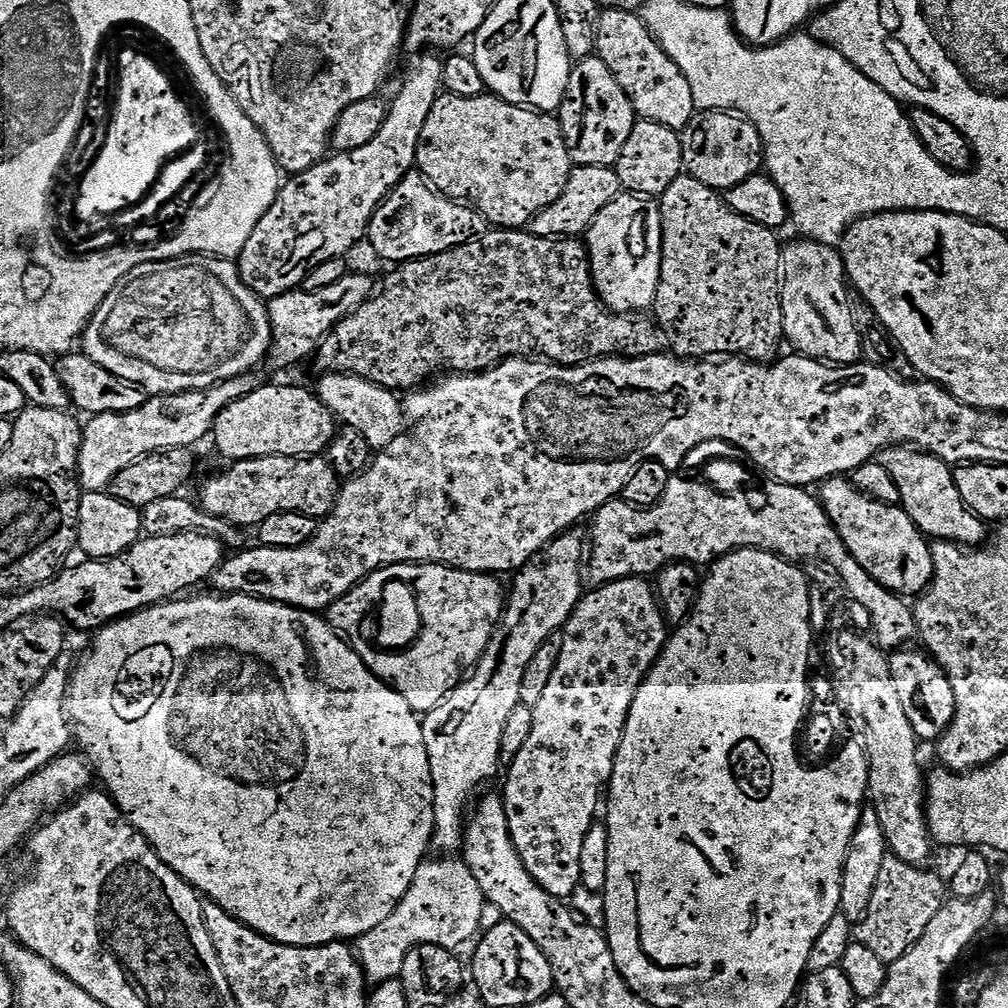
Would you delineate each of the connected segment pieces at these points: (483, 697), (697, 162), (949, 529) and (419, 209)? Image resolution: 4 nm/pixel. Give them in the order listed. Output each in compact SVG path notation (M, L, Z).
M568 530L560 534L547 545L543 553L544 568L529 566L515 573L516 580L510 584L510 591L506 596L504 615L500 623L492 632L486 650L481 654L476 667L471 669L470 675L461 680L454 691L449 692L438 707L430 710L423 717L424 741L426 754L430 758L430 774L432 775L432 789L434 790L434 830L432 831L432 844L440 847L444 854L461 847L462 821L465 819L464 807L472 796L479 780L488 780L501 767L499 758L500 743L504 727L512 716L516 707L520 706L520 690L522 688L522 674L526 674L526 666L530 666L530 658L538 654L538 650L548 640L553 639L563 629L572 611L578 606L580 597L586 591L586 576L582 565L586 560L586 540L576 533Z
M697 111L680 133L680 145L684 172L702 182L702 186L714 188L721 194L764 168L764 139L754 125L739 114Z
M912 454L909 460L900 460L891 469L893 482L900 495L899 503L925 537L933 541L947 540L961 546L980 546L985 543L985 521L978 519L963 504L958 486L952 477L953 469L931 454Z
M427 190L422 196L422 201L418 206L416 203L408 202L405 206L396 202L393 195L387 195L384 201L389 203L389 207L386 208L386 212L389 212L391 220L386 224L386 230L384 230L384 224L380 224L380 216L378 214L378 220L372 220L372 223L368 225L367 235L372 236L372 248L381 256L384 260L396 260L392 262L403 262L405 260L417 260L423 256L433 256L434 254L442 254L446 250L454 250L454 246L462 246L468 240L473 237L483 236L486 231L485 221L482 219L479 212L475 208L469 208L466 204L459 204L457 200L450 200L446 196L442 196L439 193Z

